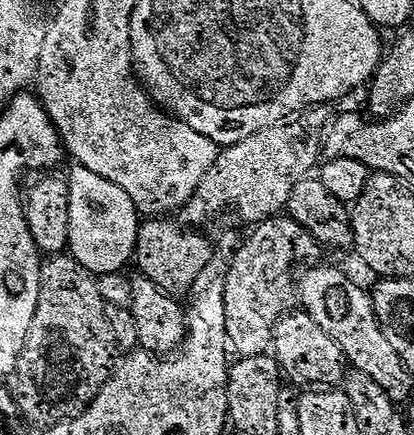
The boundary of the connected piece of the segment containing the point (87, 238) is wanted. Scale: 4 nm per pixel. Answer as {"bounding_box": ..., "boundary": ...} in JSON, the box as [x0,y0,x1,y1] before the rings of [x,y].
{"bounding_box":[67,165,141,276],"boundary":[[[80,165],[67,177],[70,189],[70,237],[68,250],[88,272],[96,276],[122,272],[134,258],[141,217],[126,191]]]}

